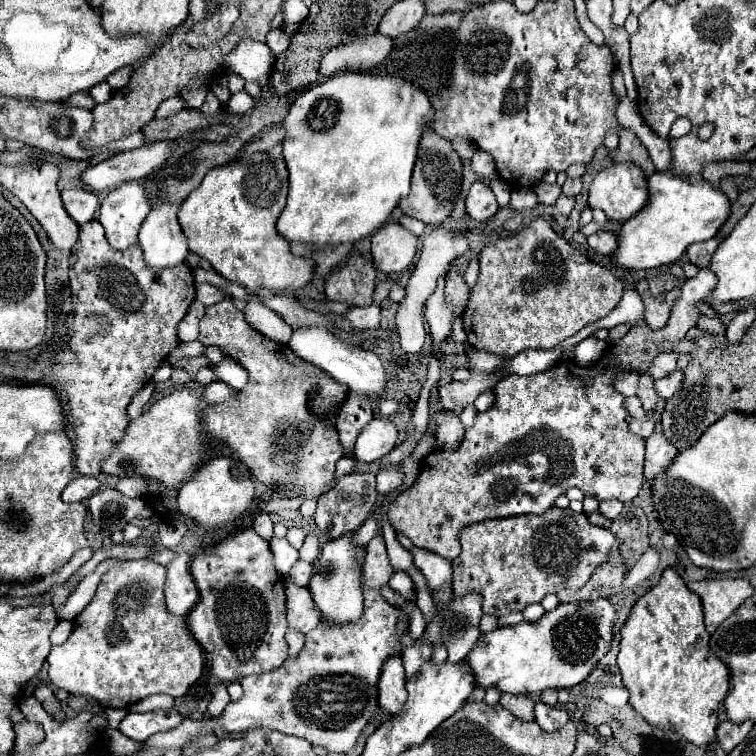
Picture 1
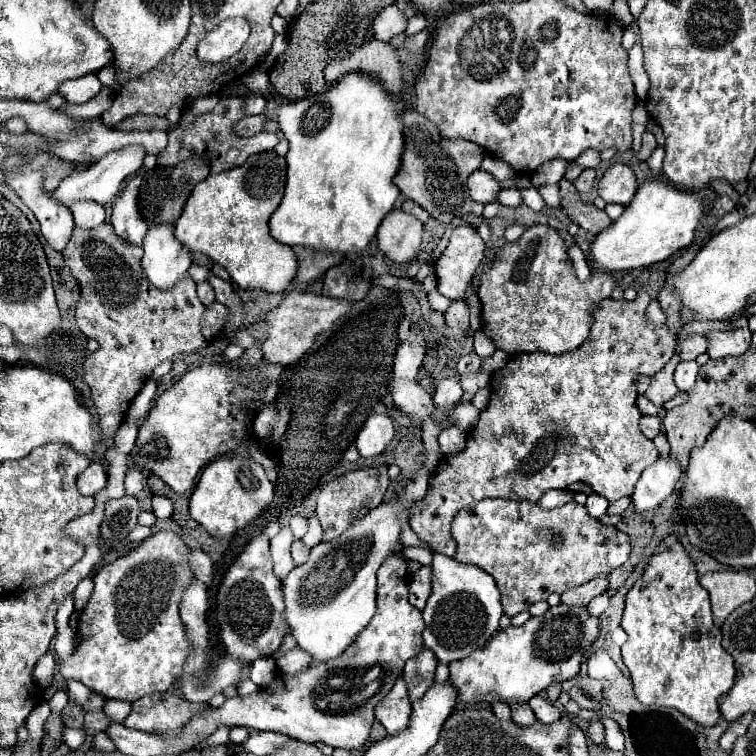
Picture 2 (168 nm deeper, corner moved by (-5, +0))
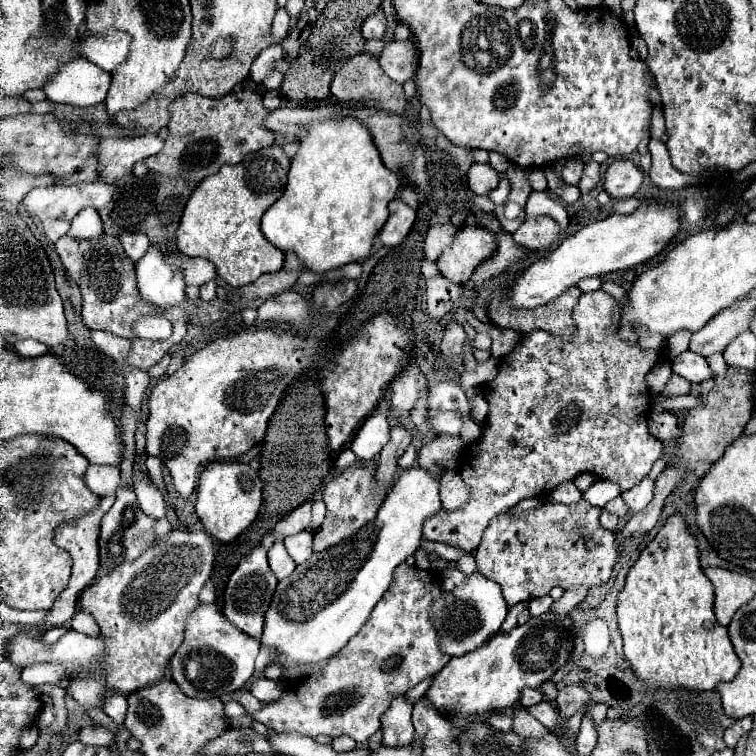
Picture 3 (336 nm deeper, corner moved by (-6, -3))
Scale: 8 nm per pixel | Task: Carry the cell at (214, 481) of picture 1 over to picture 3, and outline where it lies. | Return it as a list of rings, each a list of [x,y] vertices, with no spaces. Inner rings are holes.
[[[217,461],[203,469],[197,489],[195,511],[205,525],[205,531],[211,533],[217,541],[229,543],[241,531],[245,531],[257,517],[261,507],[261,481],[257,473],[245,463],[225,463]]]

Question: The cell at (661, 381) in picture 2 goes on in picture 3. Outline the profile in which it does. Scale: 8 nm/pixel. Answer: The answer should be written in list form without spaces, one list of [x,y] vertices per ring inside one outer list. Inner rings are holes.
[[[673,373],[673,377],[667,381],[665,389],[663,389],[663,395],[667,397],[677,397],[677,395],[687,395],[691,389],[691,383],[687,379],[683,379],[681,375]]]

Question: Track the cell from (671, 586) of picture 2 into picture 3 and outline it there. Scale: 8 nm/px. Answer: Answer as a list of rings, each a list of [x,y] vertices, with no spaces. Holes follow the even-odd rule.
[[[683,513],[671,515],[663,527],[659,527],[655,539],[647,543],[639,559],[633,563],[625,577],[625,587],[617,597],[619,631],[623,635],[625,659],[635,669],[637,677],[649,687],[661,687],[661,679],[683,679],[681,685],[693,691],[715,689],[721,681],[729,681],[739,671],[739,657],[727,635],[727,627],[719,625],[713,613],[713,585],[705,577],[699,565],[697,539],[687,527]]]

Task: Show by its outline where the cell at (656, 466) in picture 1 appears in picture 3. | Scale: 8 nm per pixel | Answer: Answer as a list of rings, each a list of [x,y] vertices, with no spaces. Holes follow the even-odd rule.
[[[645,477],[637,487],[621,493],[621,497],[629,505],[631,513],[641,513],[649,505],[649,501],[653,499],[653,485],[655,485],[655,481]]]

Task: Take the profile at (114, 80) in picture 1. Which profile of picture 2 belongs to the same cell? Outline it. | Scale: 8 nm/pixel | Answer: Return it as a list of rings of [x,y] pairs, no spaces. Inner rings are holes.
[[[112,64],[106,66],[106,68],[102,68],[102,70],[98,72],[98,78],[100,78],[100,82],[102,82],[106,88],[114,88],[114,86],[118,84],[118,76],[116,76],[116,70],[114,70]]]

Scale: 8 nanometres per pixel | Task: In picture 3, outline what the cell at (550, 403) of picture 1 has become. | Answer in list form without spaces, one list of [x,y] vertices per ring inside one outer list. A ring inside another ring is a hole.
[[[603,289],[581,293],[573,307],[575,333],[571,339],[535,331],[525,335],[515,349],[499,361],[497,377],[485,385],[485,399],[489,403],[487,425],[479,441],[467,445],[461,453],[457,473],[463,475],[471,495],[463,509],[441,509],[435,517],[425,521],[425,539],[447,543],[471,553],[489,524],[489,520],[509,511],[521,499],[537,497],[555,489],[563,481],[573,481],[579,473],[593,473],[599,479],[619,483],[621,491],[637,485],[663,453],[663,443],[647,429],[649,417],[649,387],[645,375],[659,359],[659,351],[641,349],[637,343],[625,343],[611,325],[611,309],[617,301]]]

